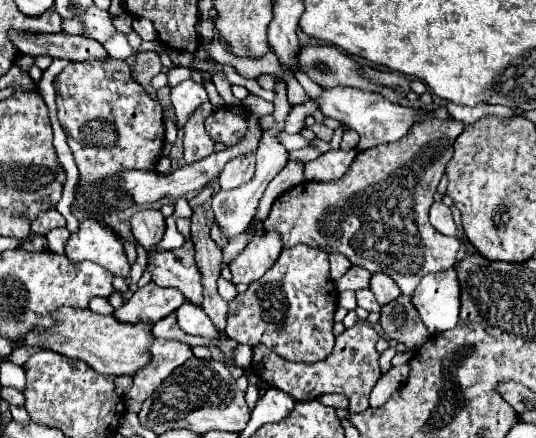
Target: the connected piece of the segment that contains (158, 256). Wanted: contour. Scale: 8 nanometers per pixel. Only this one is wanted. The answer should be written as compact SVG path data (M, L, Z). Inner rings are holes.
M186 241L180 249L148 253L148 271L160 287L176 287L192 305L202 305L200 271L194 263L194 245Z

